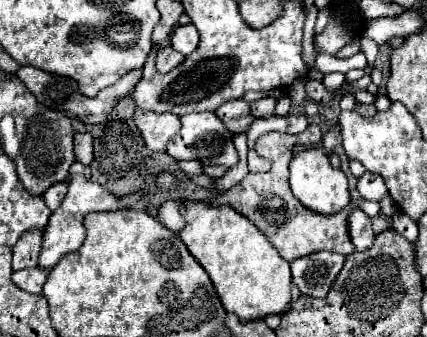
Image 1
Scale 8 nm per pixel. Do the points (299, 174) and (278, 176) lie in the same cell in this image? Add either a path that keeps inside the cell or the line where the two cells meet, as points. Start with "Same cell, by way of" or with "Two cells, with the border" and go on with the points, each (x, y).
Two cells, with the border (293, 155), (288, 169), (289, 186), (294, 197), (304, 207), (328, 216), (344, 210), (352, 201)

